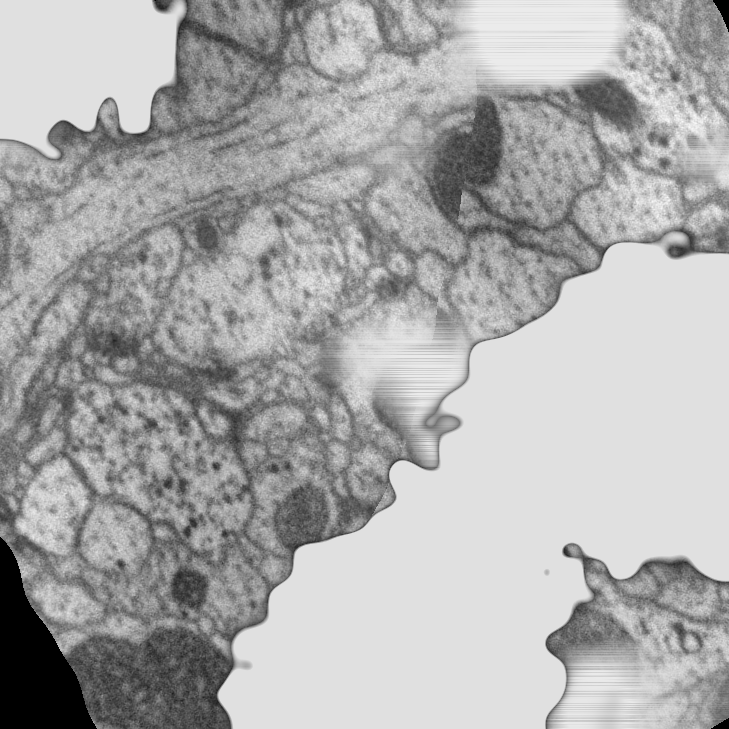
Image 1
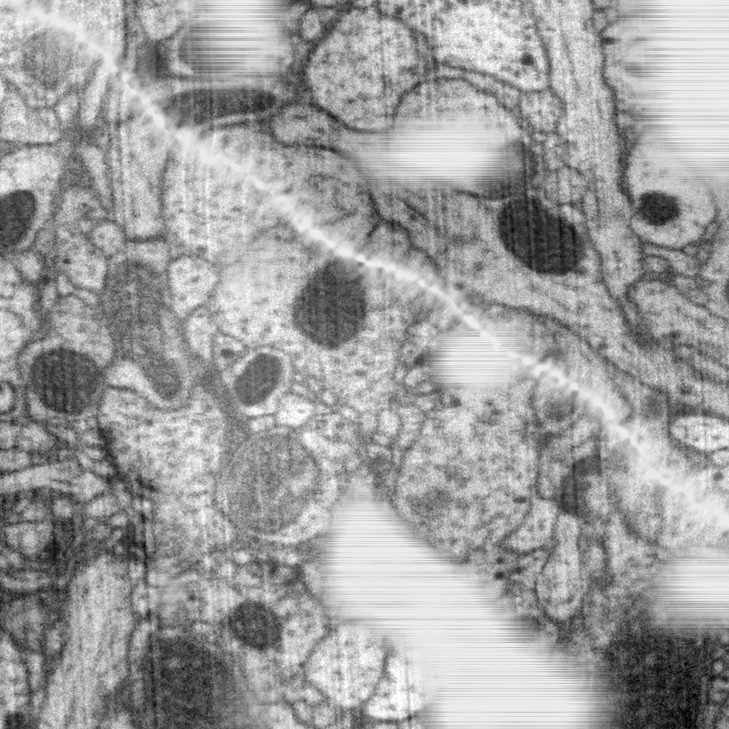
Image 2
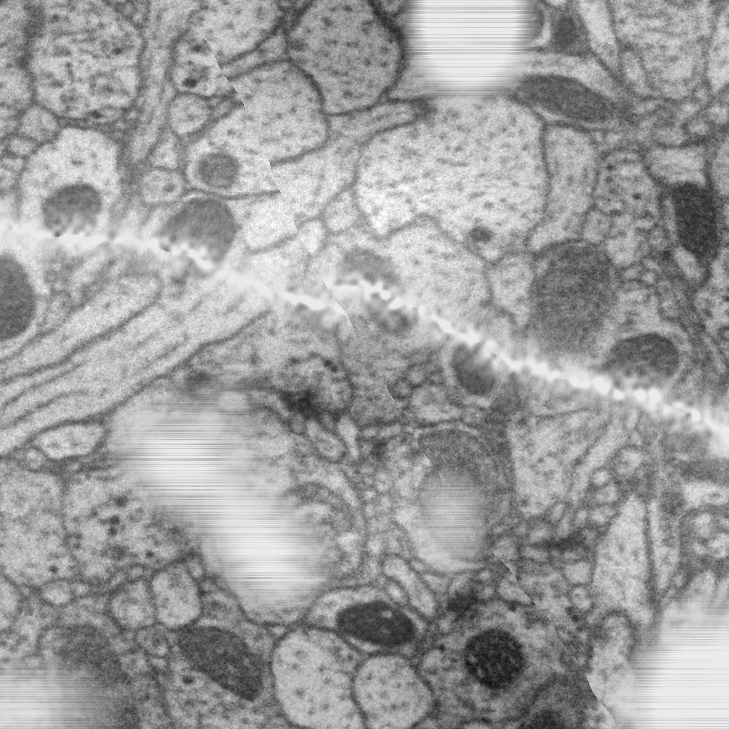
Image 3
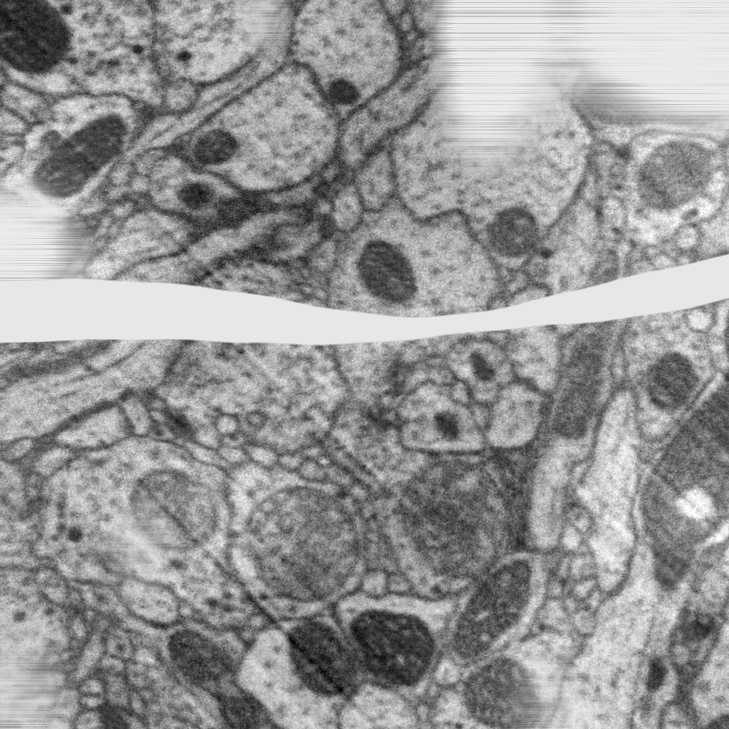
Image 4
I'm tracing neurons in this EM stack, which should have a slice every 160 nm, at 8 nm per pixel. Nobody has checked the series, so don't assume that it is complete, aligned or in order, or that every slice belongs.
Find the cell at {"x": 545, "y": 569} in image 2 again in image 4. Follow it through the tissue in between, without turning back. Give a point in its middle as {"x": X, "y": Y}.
{"x": 156, "y": 604}

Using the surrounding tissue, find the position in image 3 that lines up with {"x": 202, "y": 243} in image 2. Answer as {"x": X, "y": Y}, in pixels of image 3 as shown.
{"x": 500, "y": 234}

